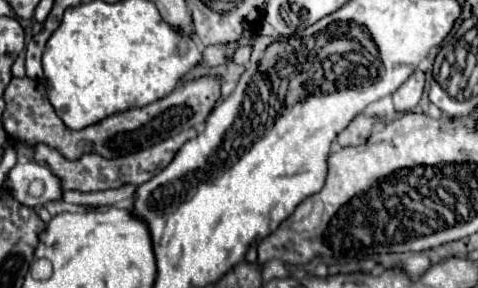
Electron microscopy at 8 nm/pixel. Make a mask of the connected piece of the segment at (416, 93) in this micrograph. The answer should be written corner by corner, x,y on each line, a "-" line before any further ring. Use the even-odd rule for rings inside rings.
415,71
395,93
393,93
393,103
395,103
395,109
399,113
407,113
411,111
421,95
423,95
423,87
425,87
425,73
423,71

